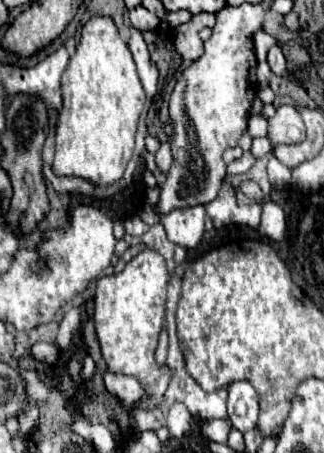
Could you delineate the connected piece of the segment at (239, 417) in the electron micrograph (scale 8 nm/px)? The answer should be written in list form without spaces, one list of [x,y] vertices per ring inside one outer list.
[[[243,380],[243,382],[233,382],[229,386],[227,414],[229,414],[231,424],[239,432],[247,432],[257,426],[257,412],[259,412],[257,400],[259,396],[249,382]]]

